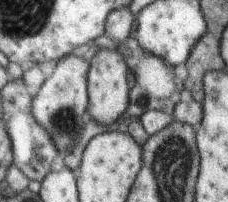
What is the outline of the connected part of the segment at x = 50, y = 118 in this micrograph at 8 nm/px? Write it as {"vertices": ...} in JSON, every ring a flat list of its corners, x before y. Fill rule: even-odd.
{"vertices":[[68,54,63,56,49,78,42,84,33,98,34,118,50,133,52,141,59,148,59,152,72,142,72,136,81,132,84,125,91,120,87,113,87,74,89,63,84,57]]}

